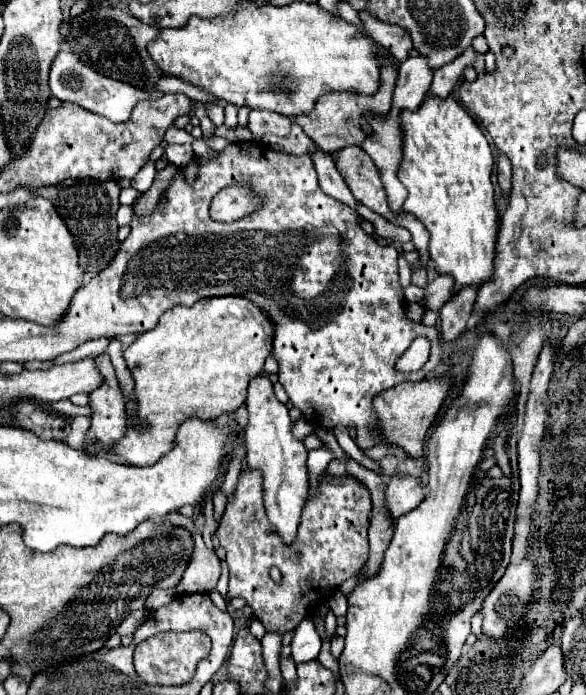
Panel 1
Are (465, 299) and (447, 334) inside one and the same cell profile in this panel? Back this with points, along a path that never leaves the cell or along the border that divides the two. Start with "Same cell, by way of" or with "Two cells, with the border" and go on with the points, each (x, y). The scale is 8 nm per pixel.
Same cell, by way of (446, 323)

